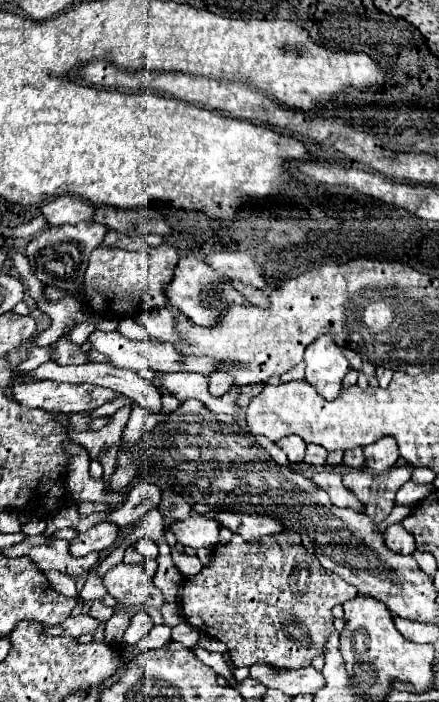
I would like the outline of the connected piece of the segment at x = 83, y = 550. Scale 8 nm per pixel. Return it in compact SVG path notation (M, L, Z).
M100 522L92 526L84 534L80 534L74 542L70 542L72 556L86 556L90 552L100 552L110 548L118 536L118 530L120 528L112 522Z

